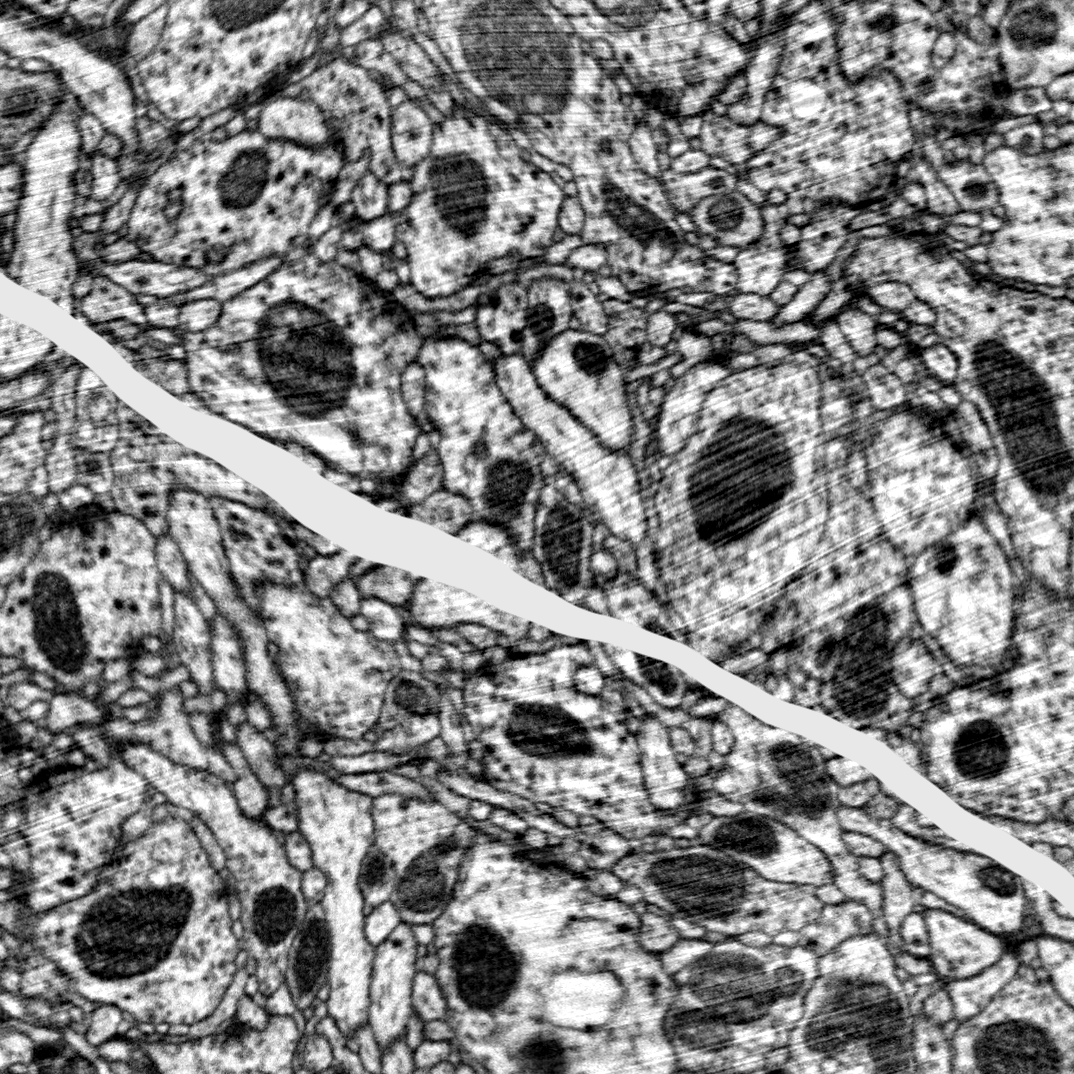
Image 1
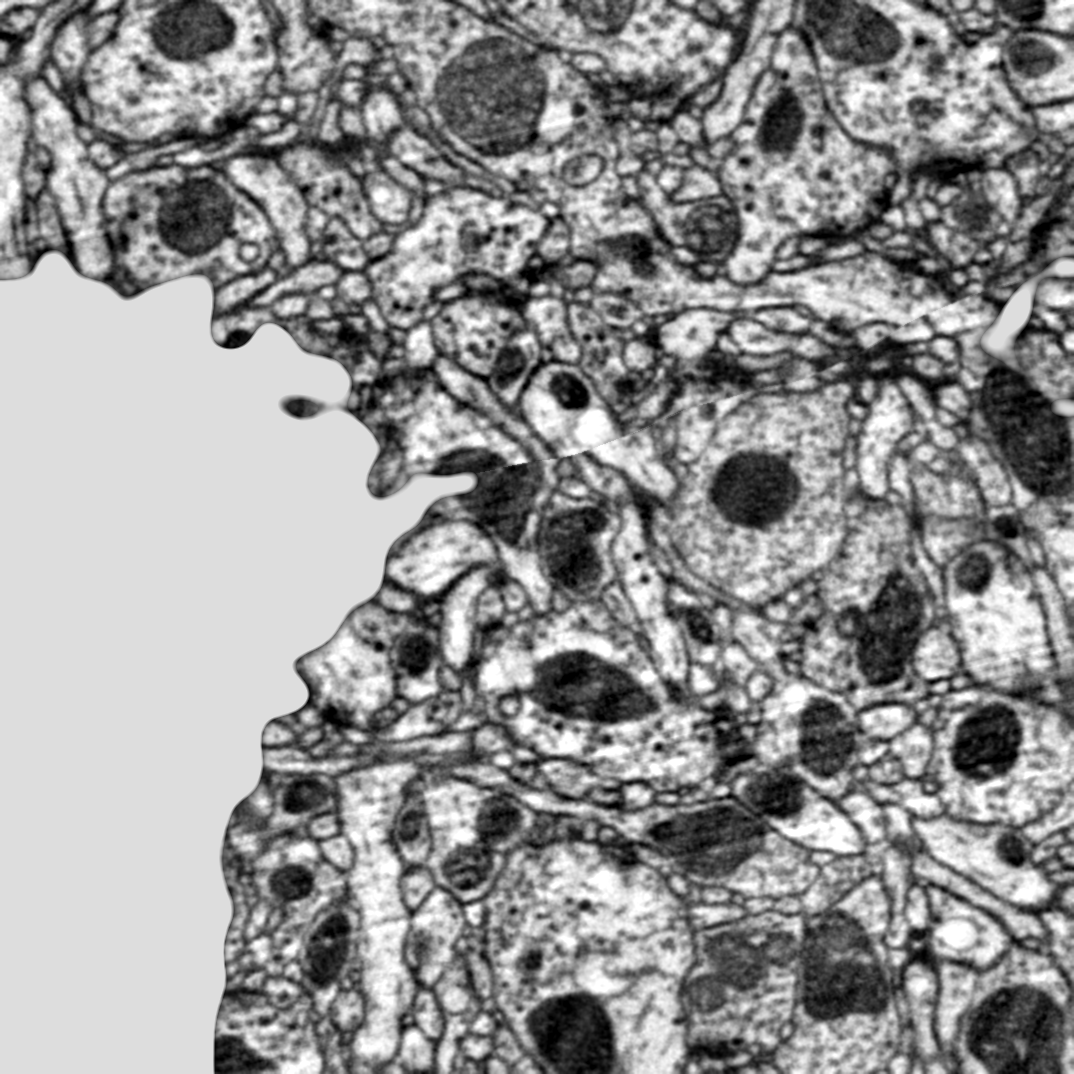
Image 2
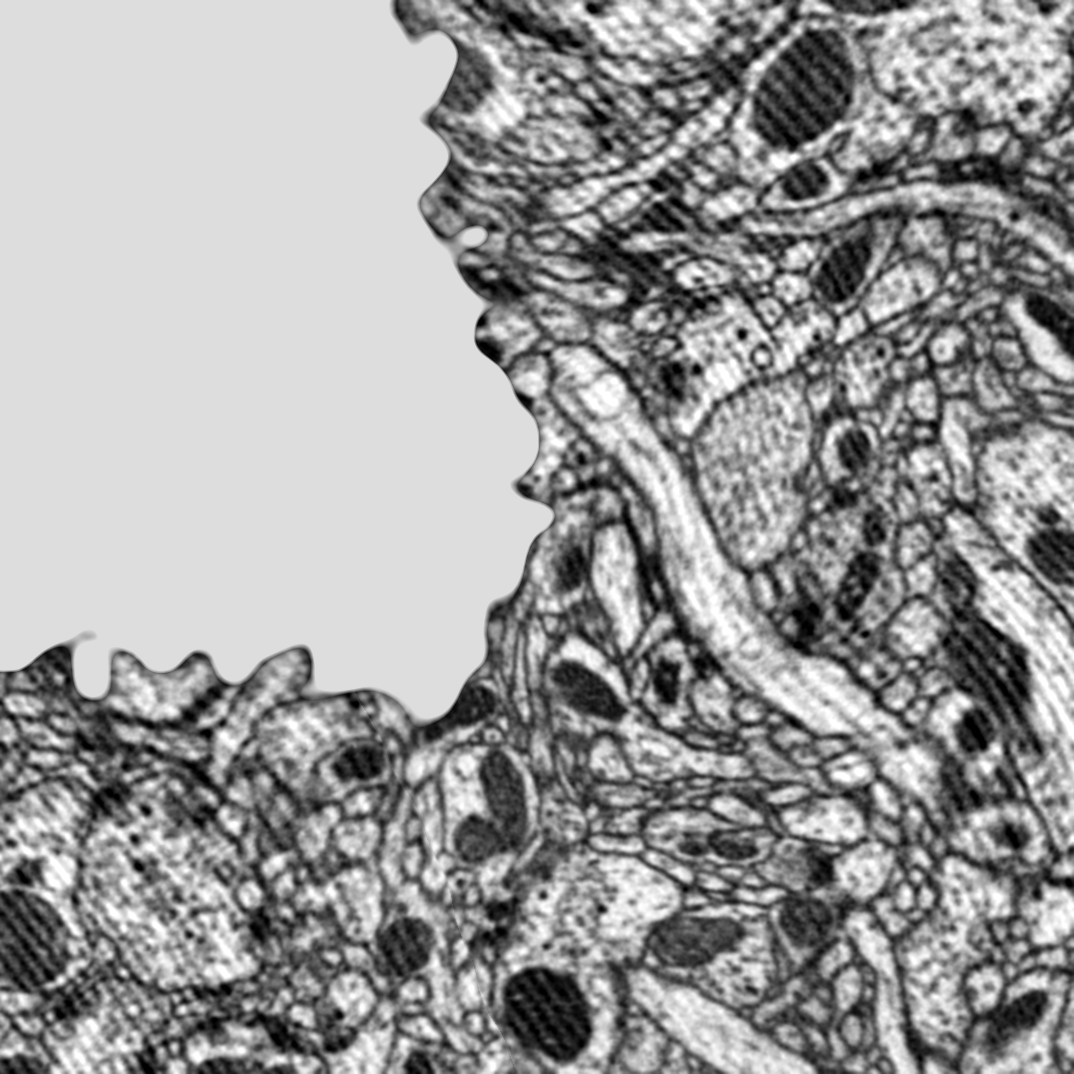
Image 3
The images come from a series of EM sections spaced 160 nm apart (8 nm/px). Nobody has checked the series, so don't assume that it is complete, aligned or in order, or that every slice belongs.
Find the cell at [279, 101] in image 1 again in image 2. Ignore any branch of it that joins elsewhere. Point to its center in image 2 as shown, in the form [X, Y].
[287, 208]

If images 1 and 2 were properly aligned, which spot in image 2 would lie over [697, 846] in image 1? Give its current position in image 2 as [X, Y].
[716, 808]

